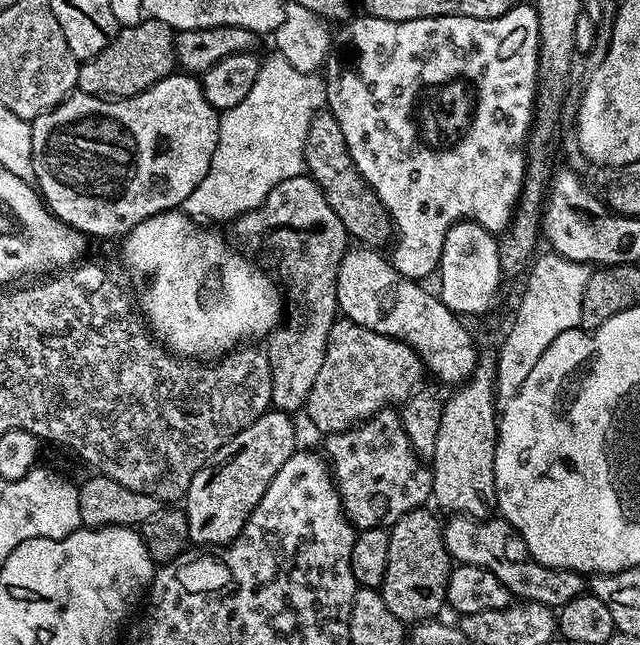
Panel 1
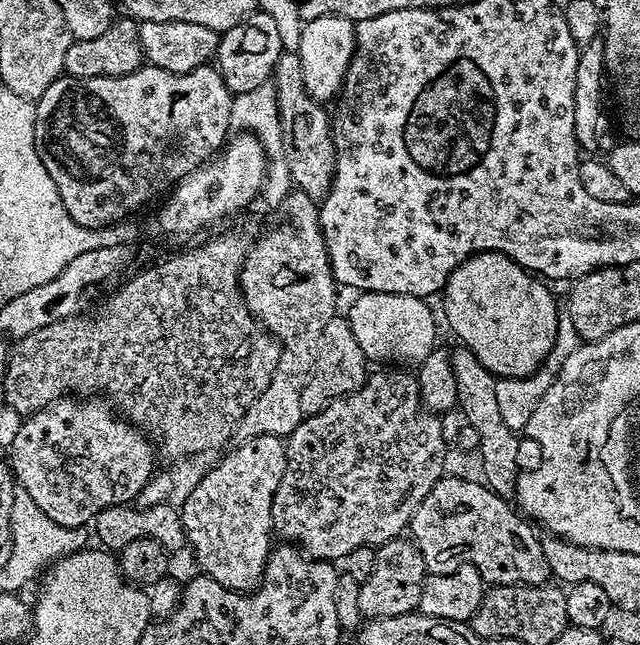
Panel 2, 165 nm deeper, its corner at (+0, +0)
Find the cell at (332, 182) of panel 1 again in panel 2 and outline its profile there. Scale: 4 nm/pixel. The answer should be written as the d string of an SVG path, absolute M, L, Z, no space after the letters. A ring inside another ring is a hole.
M284 51L280 55L280 61L276 63L274 85L284 143L283 162L289 167L293 185L305 192L311 200L322 202L332 189L332 179L336 173L336 147L332 141L329 109L327 112L324 109L327 107L306 90L299 52Z

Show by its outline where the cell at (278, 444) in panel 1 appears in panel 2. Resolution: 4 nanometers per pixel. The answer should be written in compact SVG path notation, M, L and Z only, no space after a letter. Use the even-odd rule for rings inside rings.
M262 435L241 441L234 452L228 453L216 466L209 467L198 482L190 497L180 507L180 520L189 547L199 557L199 568L205 575L214 578L223 588L236 591L253 591L263 580L265 562L272 549L273 496L286 470L287 445L278 436Z

